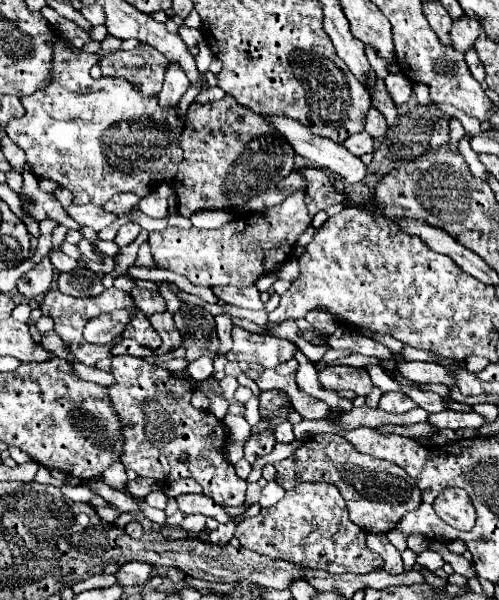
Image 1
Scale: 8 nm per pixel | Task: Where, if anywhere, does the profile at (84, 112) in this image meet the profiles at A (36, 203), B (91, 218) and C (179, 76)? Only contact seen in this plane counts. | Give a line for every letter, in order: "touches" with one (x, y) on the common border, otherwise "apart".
A: touches (30, 172)
B: touches (87, 203)
C: touches (161, 107)

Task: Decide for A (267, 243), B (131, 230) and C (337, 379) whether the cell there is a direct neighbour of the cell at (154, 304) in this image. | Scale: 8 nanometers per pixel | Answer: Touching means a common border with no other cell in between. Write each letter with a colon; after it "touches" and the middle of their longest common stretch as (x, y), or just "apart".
A: apart
B: apart
C: apart

